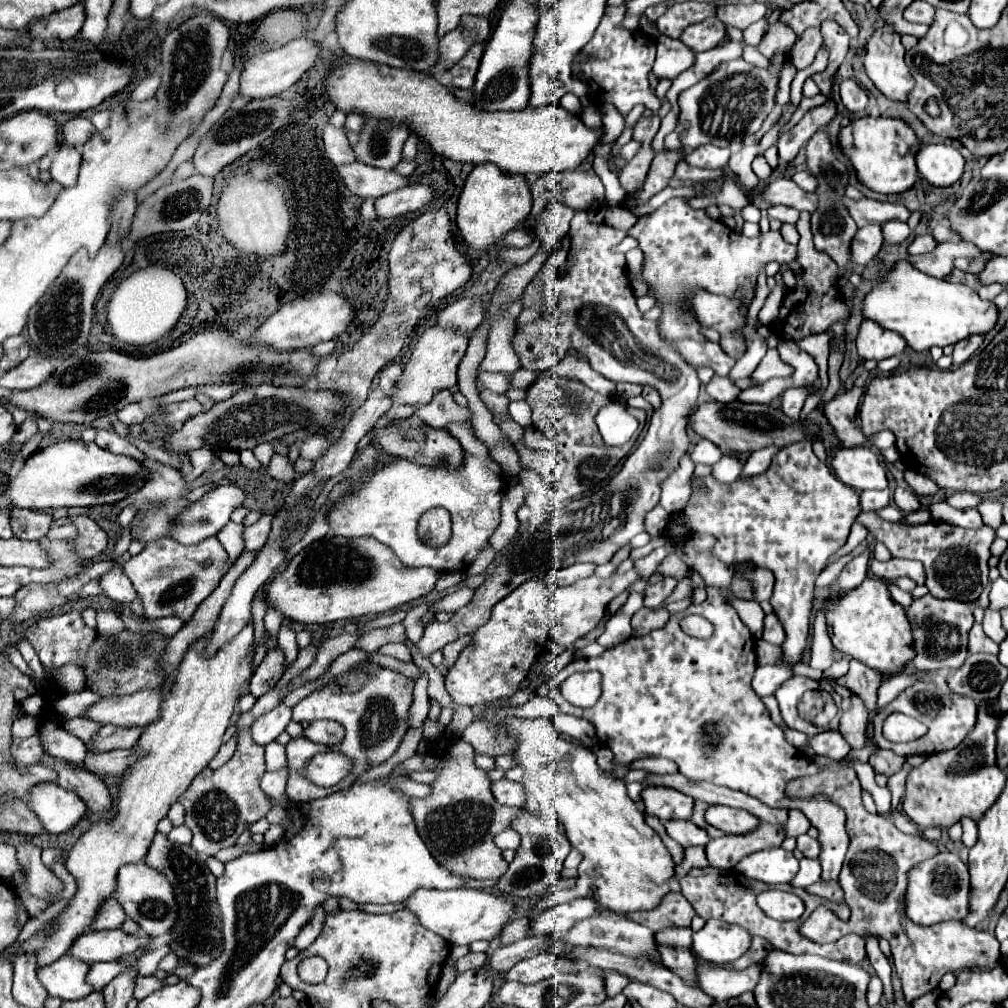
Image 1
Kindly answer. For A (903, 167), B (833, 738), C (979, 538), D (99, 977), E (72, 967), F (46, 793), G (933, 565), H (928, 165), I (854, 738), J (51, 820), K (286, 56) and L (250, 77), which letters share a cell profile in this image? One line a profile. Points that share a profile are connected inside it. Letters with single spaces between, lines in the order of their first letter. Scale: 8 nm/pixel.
A
B
C G
D
E
F J
H
I
K L

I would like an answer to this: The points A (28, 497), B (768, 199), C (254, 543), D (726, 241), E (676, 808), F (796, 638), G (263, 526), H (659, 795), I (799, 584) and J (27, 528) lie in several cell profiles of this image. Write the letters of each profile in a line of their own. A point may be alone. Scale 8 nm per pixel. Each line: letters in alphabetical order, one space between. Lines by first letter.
A
B
C G
D
E H
F I
J

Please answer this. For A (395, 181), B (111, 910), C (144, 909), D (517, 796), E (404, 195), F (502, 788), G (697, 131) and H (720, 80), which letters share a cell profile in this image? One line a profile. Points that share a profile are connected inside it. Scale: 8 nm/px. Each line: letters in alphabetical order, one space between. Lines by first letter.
A
B
C
D F
E
G H

